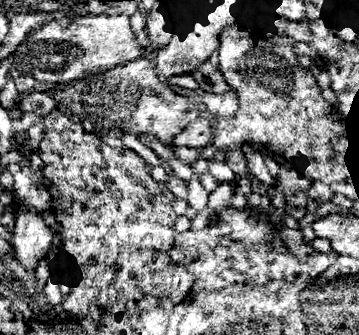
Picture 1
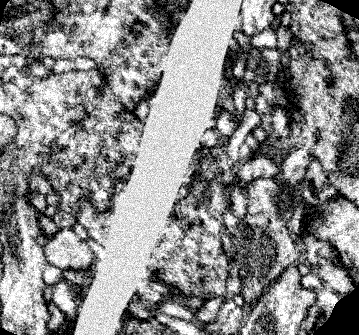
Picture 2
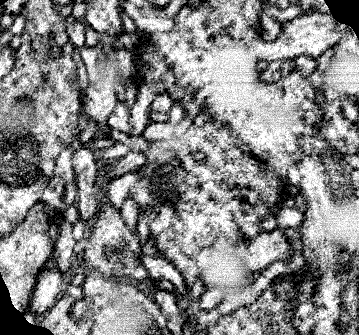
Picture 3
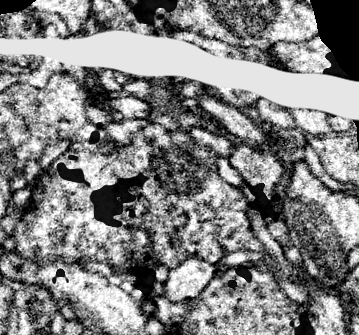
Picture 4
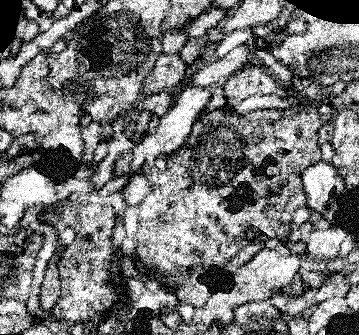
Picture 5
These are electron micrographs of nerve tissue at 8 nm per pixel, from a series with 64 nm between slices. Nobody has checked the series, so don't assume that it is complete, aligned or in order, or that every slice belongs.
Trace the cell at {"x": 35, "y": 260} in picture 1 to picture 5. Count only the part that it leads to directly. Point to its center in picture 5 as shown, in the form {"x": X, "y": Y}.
{"x": 322, "y": 186}

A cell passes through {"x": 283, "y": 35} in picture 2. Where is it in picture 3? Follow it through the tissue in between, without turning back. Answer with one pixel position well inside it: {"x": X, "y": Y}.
{"x": 76, "y": 33}

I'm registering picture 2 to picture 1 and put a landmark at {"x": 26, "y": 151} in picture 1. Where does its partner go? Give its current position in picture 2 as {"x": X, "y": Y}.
{"x": 170, "y": 308}

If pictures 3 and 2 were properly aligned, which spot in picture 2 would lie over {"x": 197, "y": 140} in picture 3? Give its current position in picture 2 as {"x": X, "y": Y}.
{"x": 127, "y": 133}

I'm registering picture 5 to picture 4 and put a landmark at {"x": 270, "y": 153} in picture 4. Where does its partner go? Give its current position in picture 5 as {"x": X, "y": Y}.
{"x": 234, "y": 65}

